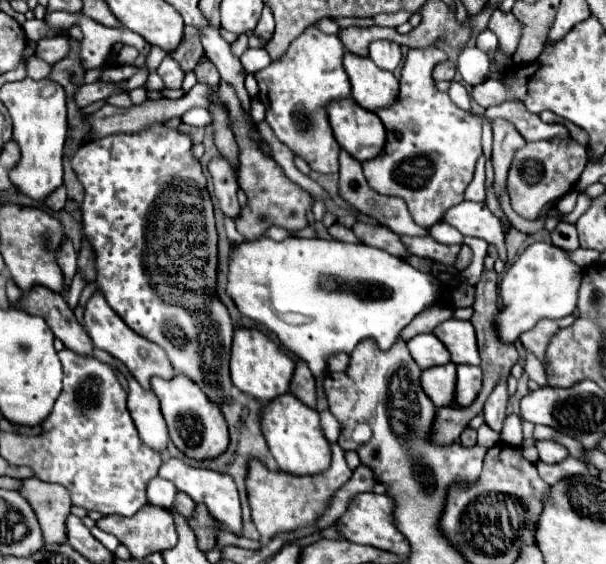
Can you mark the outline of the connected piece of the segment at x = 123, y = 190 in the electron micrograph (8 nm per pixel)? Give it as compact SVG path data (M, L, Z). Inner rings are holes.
M153 124L151 128L141 130L137 134L111 134L111 136L91 140L75 152L71 164L73 164L73 170L75 170L77 178L81 180L83 188L85 188L85 200L81 204L83 234L91 240L91 244L95 248L95 254L97 254L97 282L99 282L99 288L101 288L105 300L109 302L109 306L125 320L125 324L131 330L135 330L143 338L159 344L167 352L175 372L195 380L195 384L199 384L199 388L203 392L207 392L209 400L213 400L215 404L231 402L233 400L233 382L231 382L231 376L229 376L229 352L231 352L233 324L231 324L227 308L219 302L219 298L215 294L217 230L215 230L215 218L213 218L213 204L211 204L211 198L209 198L209 192L207 192L207 182L205 182L201 164L191 154L191 138L187 134L177 132L177 130L169 130L163 124Z

